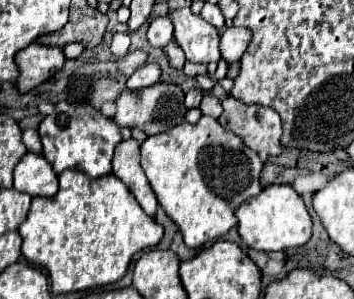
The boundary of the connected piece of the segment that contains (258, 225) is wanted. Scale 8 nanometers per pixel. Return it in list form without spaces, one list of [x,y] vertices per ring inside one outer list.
[[[276,184],[262,188],[256,198],[240,204],[236,210],[238,234],[248,248],[262,252],[276,252],[286,248],[302,246],[312,236],[312,220],[300,198],[300,194],[290,184]]]

